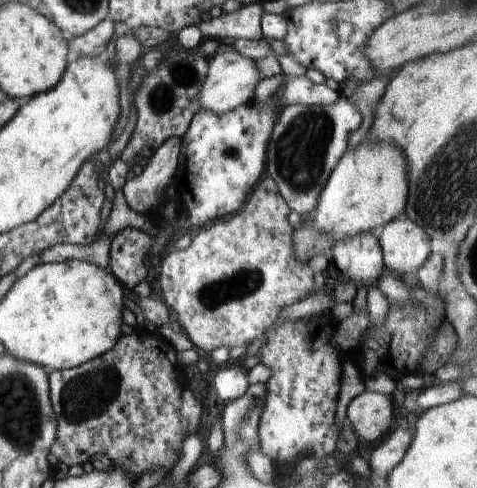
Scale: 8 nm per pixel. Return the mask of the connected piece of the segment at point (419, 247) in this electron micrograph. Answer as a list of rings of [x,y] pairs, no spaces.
[[[406,215],[395,217],[377,231],[385,270],[398,277],[417,271],[431,253],[430,237]]]

